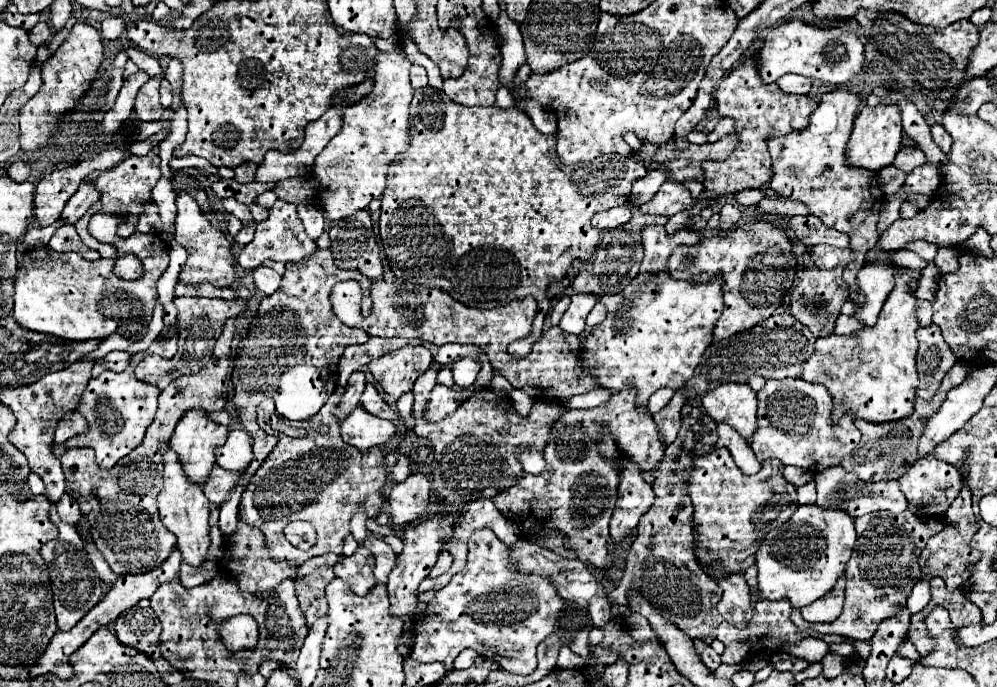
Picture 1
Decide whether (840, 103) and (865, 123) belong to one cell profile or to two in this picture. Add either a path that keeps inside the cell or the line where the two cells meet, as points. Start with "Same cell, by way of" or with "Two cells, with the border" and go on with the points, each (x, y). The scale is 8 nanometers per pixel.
Two cells, with the border (859, 110), (858, 115), (856, 116), (856, 119), (853, 123), (850, 139), (846, 144), (845, 161), (847, 162), (848, 166), (866, 169), (877, 173)

